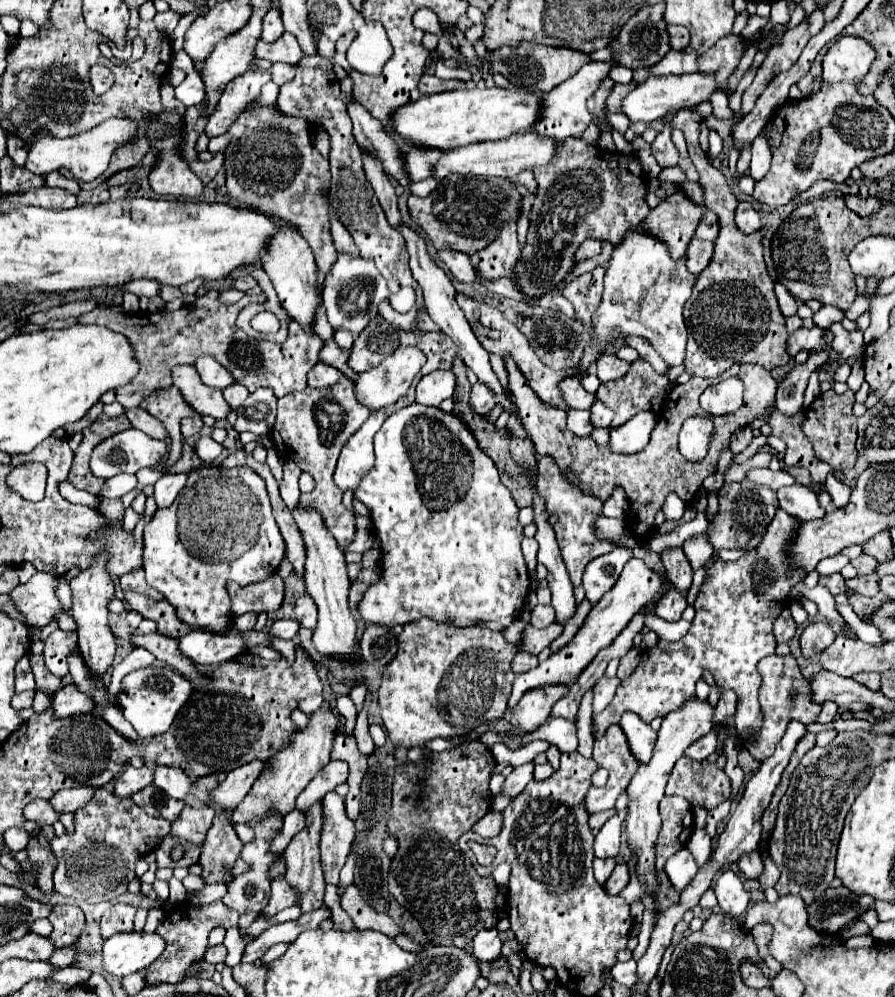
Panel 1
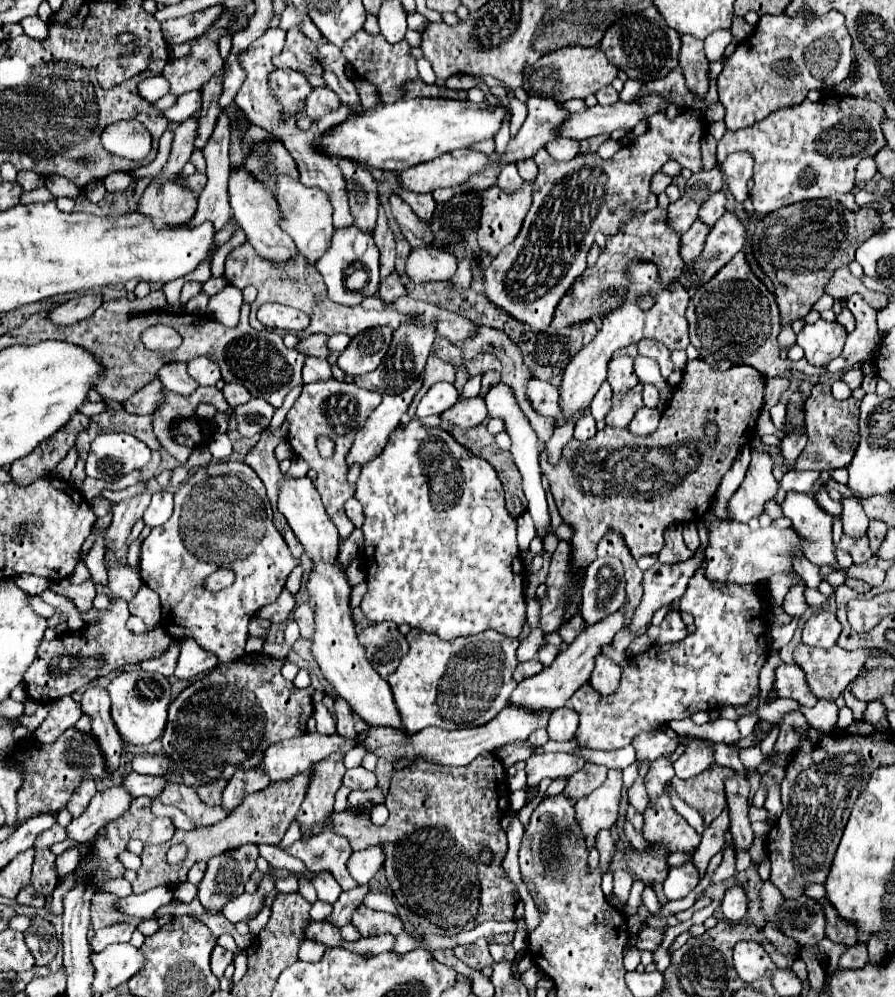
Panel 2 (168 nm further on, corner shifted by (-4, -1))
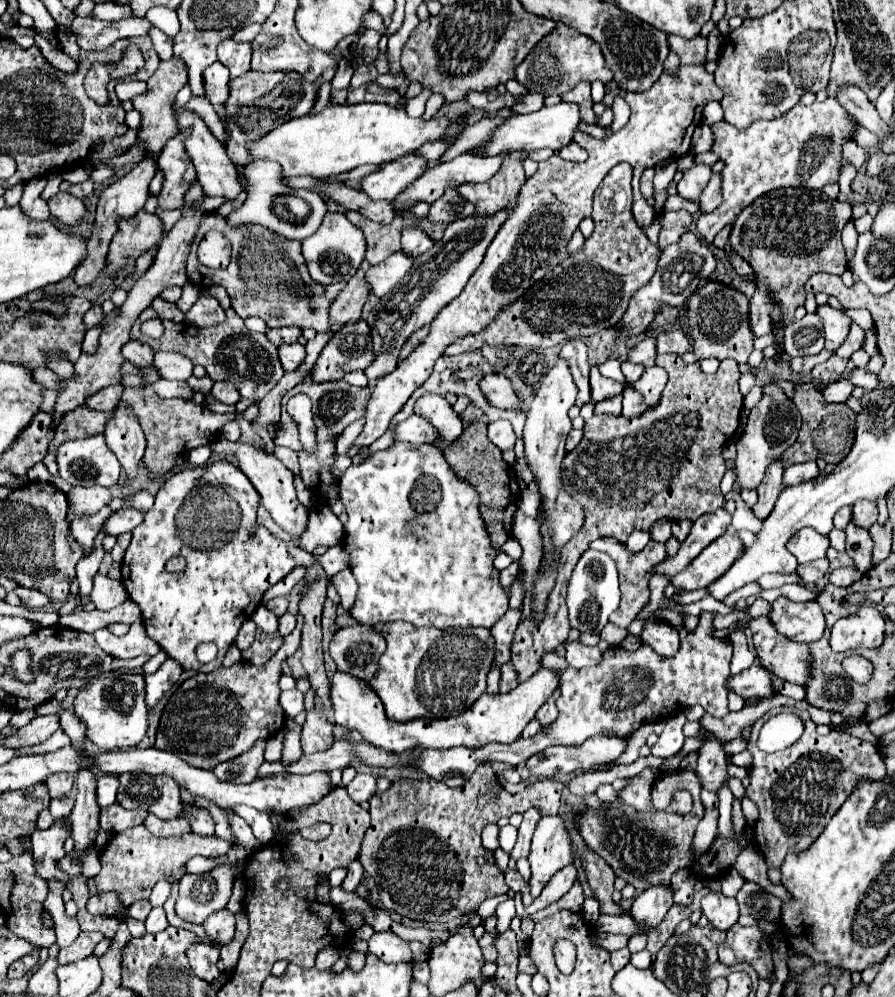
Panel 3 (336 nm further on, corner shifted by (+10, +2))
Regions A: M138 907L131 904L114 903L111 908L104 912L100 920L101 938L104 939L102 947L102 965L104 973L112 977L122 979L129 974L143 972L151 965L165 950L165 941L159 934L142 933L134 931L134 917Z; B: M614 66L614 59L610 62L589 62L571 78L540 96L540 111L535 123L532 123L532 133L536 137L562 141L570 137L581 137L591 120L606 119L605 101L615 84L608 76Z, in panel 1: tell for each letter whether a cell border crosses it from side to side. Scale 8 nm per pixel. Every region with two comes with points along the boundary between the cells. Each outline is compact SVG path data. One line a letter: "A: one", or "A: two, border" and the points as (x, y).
A: two, border (133, 931), (118, 932), (104, 940)
B: two, border (607, 78), (605, 77), (599, 83), (587, 99), (588, 111), (594, 118)

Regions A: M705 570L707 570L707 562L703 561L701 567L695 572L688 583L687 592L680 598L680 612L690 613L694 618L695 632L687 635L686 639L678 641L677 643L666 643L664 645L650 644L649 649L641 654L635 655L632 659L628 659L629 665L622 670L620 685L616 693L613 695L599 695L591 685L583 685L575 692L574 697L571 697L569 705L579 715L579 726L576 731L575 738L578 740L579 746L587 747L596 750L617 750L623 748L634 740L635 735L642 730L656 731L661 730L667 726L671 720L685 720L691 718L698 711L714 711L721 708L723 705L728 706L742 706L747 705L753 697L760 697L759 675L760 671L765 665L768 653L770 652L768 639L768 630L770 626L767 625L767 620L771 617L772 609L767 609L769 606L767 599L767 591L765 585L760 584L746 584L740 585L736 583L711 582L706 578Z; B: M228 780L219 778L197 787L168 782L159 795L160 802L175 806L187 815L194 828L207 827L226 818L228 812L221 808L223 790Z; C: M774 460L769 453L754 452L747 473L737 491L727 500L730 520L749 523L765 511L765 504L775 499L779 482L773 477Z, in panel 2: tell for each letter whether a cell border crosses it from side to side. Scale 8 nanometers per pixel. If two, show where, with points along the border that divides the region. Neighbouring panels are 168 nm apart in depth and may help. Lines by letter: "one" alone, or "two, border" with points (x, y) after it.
A: one
B: two, border (196, 790), (196, 794), (204, 803), (220, 806)
C: one

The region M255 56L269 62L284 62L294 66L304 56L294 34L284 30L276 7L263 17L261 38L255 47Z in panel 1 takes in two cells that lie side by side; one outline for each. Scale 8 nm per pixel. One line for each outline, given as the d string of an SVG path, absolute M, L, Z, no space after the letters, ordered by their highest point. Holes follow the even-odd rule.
M273 7L273 9L269 10L269 12L263 17L260 39L266 43L273 43L281 38L283 32L285 32L285 30L283 22L280 21L280 12L276 7Z
M285 31L281 38L273 43L266 43L260 39L255 47L255 56L273 63L284 62L295 66L303 58L304 52L294 34Z

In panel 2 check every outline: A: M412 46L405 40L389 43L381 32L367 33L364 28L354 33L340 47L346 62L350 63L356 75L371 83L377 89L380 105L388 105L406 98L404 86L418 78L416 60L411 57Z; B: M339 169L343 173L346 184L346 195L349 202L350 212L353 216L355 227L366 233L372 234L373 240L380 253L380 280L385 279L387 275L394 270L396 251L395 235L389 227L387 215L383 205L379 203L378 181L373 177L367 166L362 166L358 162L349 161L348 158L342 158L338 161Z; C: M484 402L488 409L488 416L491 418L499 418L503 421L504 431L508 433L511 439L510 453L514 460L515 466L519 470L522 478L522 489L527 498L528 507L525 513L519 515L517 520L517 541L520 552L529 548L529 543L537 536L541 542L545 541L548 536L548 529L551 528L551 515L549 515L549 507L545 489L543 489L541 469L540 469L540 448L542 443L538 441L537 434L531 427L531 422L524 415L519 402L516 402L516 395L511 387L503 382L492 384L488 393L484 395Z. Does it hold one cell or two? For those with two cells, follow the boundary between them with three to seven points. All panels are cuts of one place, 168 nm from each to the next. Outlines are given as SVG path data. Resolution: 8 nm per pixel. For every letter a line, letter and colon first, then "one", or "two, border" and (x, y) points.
A: one
B: two, border (379, 203), (377, 205), (376, 224), (371, 231), (372, 233)
C: two, border (527, 510), (533, 521), (536, 535)

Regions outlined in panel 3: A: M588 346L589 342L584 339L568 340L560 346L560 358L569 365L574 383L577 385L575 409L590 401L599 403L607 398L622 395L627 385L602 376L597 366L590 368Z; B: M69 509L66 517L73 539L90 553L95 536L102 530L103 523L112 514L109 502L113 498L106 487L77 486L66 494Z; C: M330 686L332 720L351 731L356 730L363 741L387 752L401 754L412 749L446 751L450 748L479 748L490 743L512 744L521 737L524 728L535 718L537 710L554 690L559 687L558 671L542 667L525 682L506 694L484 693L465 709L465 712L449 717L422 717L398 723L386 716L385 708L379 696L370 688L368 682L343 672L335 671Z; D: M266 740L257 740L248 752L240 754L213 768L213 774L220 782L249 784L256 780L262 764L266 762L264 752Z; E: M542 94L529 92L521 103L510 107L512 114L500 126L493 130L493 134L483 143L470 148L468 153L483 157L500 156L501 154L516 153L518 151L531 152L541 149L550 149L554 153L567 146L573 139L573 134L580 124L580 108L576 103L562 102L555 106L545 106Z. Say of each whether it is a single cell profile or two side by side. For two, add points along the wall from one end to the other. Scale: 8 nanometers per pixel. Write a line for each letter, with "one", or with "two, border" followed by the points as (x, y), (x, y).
A: two, border (590, 368), (589, 384), (591, 400)
B: two, border (108, 505), (104, 505), (92, 514), (77, 513), (70, 520), (70, 523)
C: one
D: one
E: two, border (544, 105), (536, 111), (511, 116)

